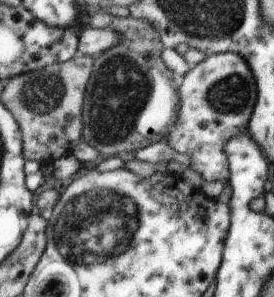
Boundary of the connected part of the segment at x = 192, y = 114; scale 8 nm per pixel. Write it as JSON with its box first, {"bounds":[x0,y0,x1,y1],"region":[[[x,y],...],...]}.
{"bounds":[166,53,257,181],"region":[[[218,53],[207,56],[203,61],[191,67],[179,79],[178,95],[180,109],[176,123],[170,128],[166,137],[169,144],[178,152],[189,155],[190,166],[200,171],[203,181],[225,181],[229,179],[228,159],[224,153],[224,145],[232,139],[242,135],[248,128],[248,123],[257,101],[257,87],[254,75],[248,63],[238,53]]]}

